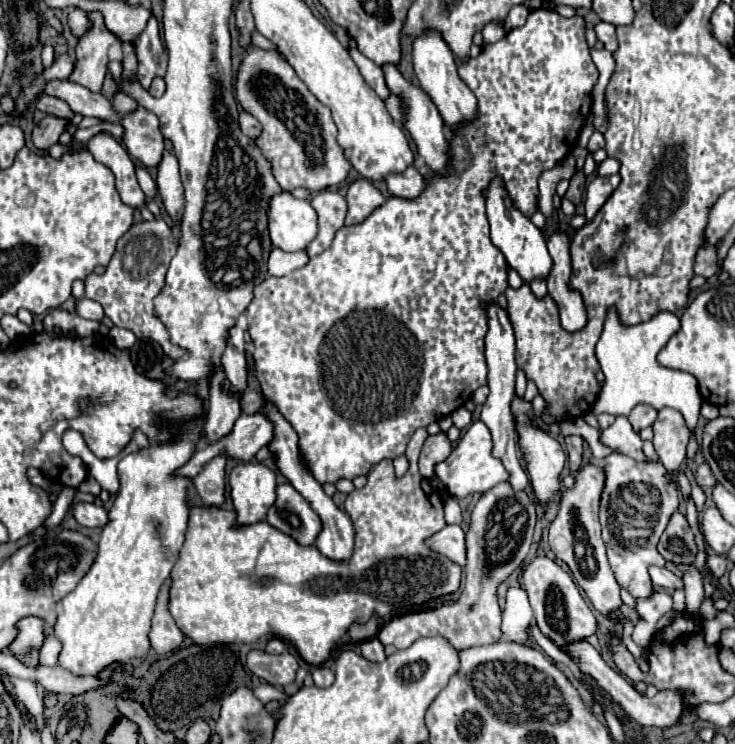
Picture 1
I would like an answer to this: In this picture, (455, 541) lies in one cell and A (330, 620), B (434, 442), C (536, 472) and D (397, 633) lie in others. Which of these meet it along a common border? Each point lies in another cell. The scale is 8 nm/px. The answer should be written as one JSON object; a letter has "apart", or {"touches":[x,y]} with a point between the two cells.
{"A":{"touches":[441,552]},"B":"apart","C":"apart","D":{"touches":[466,550]}}

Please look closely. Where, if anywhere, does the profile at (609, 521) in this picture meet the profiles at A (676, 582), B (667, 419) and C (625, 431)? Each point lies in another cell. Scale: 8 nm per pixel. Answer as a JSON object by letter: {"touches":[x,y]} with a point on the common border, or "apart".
{"A":{"touches":[651,577]},"B":{"touches":[663,465]},"C":{"touches":[633,458]}}

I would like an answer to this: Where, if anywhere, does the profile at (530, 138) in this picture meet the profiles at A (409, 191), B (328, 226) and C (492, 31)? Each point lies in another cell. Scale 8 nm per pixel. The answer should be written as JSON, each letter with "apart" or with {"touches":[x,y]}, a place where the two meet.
{"A":{"touches":[413,197]},"B":{"touches":[328,245]},"C":{"touches":[497,41]}}

